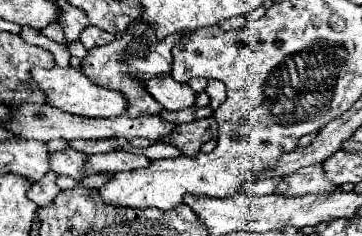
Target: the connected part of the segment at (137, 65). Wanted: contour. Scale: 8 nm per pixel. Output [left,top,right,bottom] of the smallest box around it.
[81,22,181,118]

